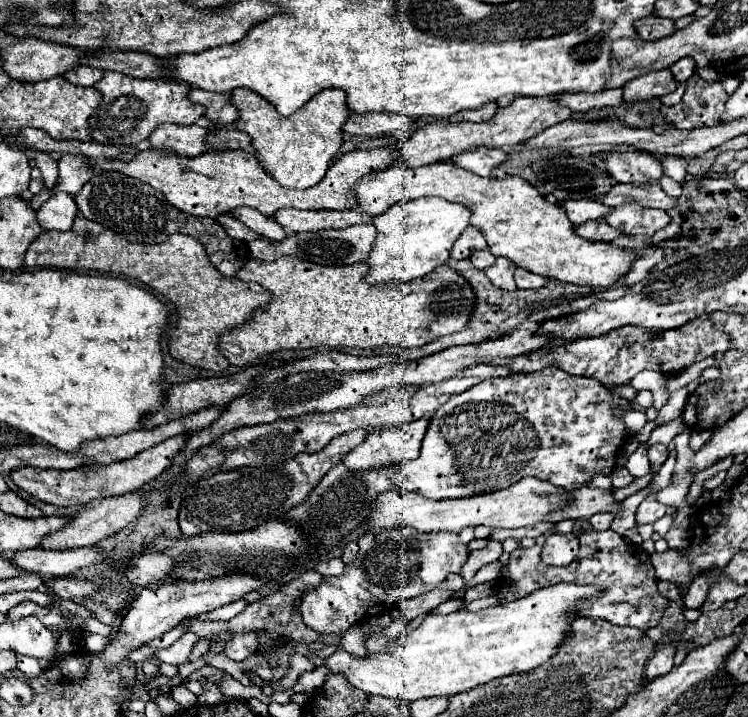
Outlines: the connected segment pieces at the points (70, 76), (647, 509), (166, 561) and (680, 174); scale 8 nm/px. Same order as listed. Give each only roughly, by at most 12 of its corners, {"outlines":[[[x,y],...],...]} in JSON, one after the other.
{"outlines":[[[88,65],[64,73],[74,85],[94,85],[104,71]],[[654,495],[640,503],[636,523],[654,523],[664,517],[666,505]],[[144,553],[126,567],[126,577],[140,587],[166,579],[174,559]],[[666,157],[666,175],[678,183],[686,179],[686,159]]]}

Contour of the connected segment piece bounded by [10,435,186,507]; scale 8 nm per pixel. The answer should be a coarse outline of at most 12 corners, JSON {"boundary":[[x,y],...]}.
{"boundary":[[186,437],[134,459],[72,471],[20,467],[10,479],[58,507],[116,497],[154,481]]}

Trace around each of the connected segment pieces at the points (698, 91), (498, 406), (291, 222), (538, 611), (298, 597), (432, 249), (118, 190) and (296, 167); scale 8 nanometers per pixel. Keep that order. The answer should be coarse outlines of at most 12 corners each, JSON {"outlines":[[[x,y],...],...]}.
{"outlines":[[[692,77],[682,101],[662,107],[676,129],[720,123],[728,95]],[[492,377],[430,419],[394,485],[580,489],[626,443],[592,377]],[[280,209],[274,219],[296,233],[372,223],[360,211]],[[558,583],[430,613],[334,675],[388,699],[450,697],[554,655],[596,587]],[[306,571],[284,589],[246,605],[230,621],[194,621],[186,631],[272,631],[296,643],[320,635],[304,625],[302,595],[322,575]],[[442,197],[374,217],[366,283],[408,283],[448,261],[470,225]],[[120,171],[74,197],[86,219],[142,245],[186,233],[234,277],[250,259],[216,219],[194,217]],[[234,89],[236,127],[280,185],[308,189],[344,143],[346,93],[282,117]]]}

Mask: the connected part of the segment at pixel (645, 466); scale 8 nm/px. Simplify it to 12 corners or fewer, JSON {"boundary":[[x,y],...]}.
{"boundary":[[656,425],[636,433],[638,449],[628,457],[626,469],[634,477],[650,473],[648,437]]}

